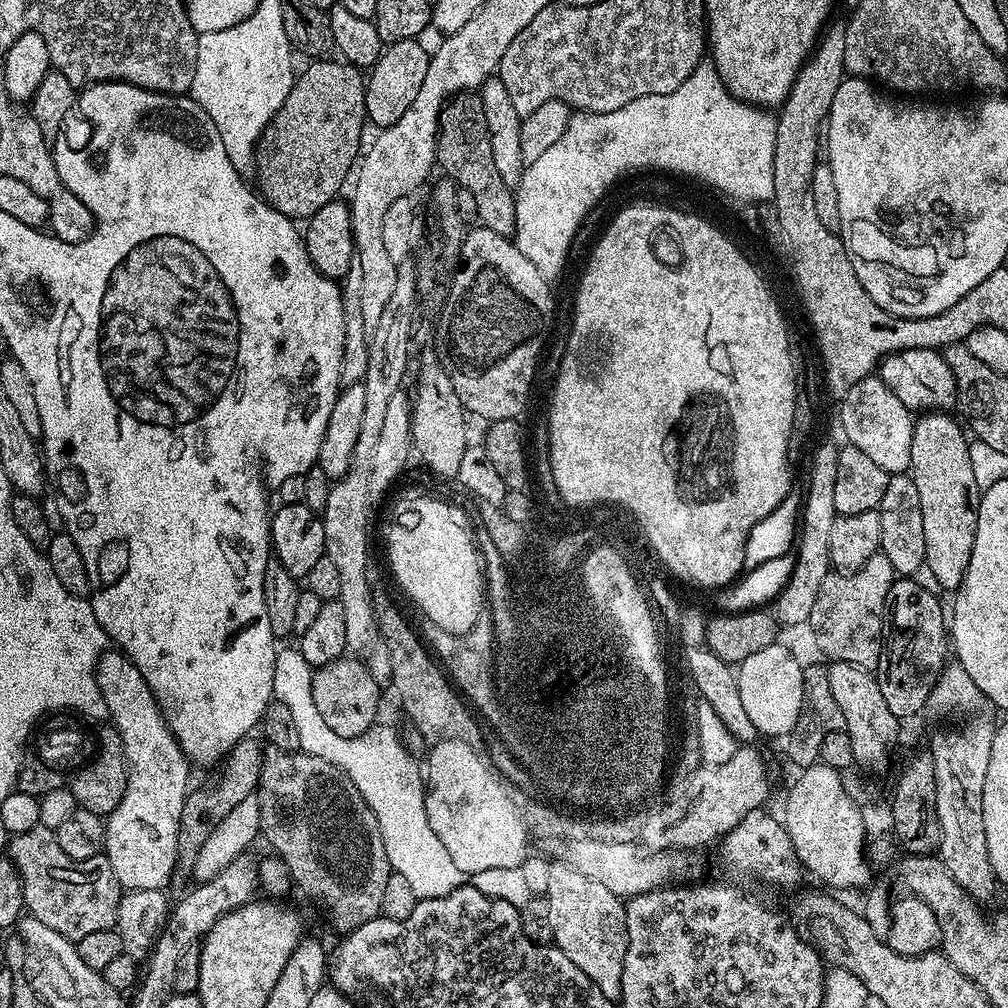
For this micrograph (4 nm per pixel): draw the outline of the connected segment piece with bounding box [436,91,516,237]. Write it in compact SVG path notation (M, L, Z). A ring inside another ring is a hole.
M475 91L452 97L440 109L440 135L436 137L436 160L444 167L443 175L470 190L478 205L477 221L494 234L511 237L516 230L516 198L513 189L502 182L502 174L494 166L494 149L490 146L490 126L482 98Z

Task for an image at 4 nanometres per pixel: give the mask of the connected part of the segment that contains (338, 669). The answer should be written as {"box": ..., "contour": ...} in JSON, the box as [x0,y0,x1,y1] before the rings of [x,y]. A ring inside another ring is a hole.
{"box":[312,658,381,739],"contour":[[[341,658],[326,666],[315,669],[312,673],[312,693],[314,706],[318,706],[318,714],[334,730],[334,734],[342,734],[342,738],[354,739],[363,732],[369,732],[377,723],[380,712],[381,681],[375,680],[367,663],[360,664],[356,658]]]}

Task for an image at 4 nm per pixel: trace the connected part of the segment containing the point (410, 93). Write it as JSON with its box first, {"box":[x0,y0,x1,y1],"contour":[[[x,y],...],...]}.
{"box":[364,39,430,130],"contour":[[[414,39],[389,44],[378,62],[371,65],[364,86],[364,114],[369,125],[377,124],[375,127],[380,130],[389,128],[402,118],[402,114],[406,114],[406,110],[410,110],[426,78],[430,59],[429,49],[424,49],[420,43],[419,39]]]}

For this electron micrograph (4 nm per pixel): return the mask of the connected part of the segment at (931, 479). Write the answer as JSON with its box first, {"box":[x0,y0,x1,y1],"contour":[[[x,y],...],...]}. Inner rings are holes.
{"box":[910,410,982,589],"contour":[[[944,410],[925,412],[913,426],[910,474],[922,502],[922,526],[926,533],[926,572],[944,588],[959,589],[974,550],[976,505],[982,495],[970,466],[969,437],[955,415]]]}

